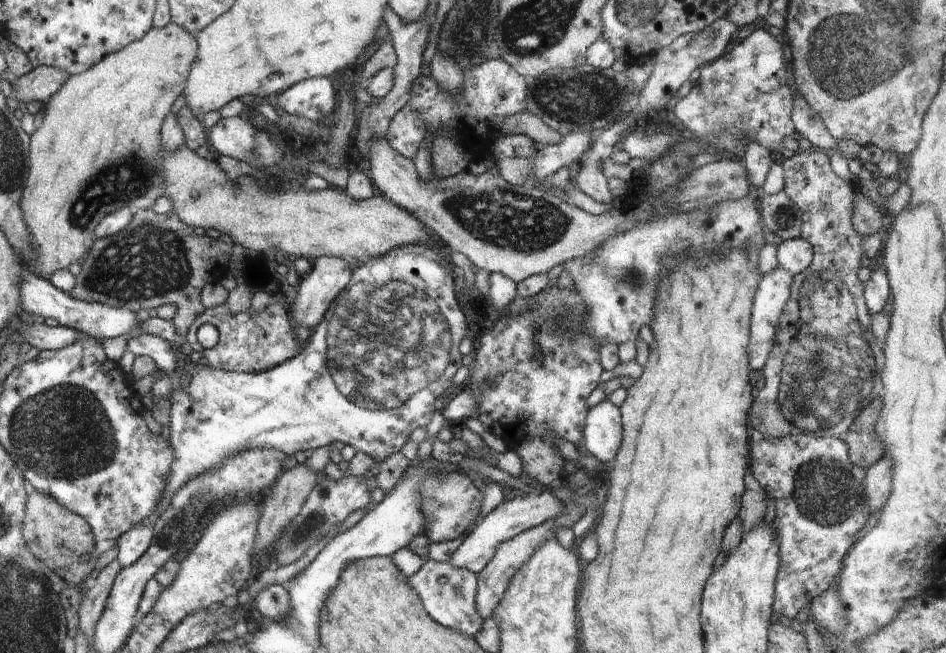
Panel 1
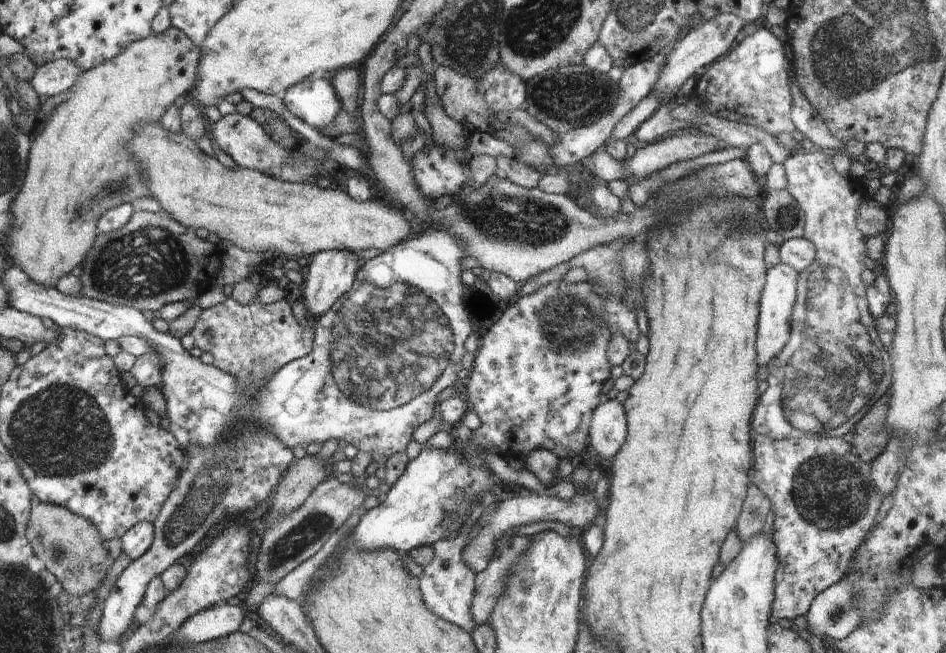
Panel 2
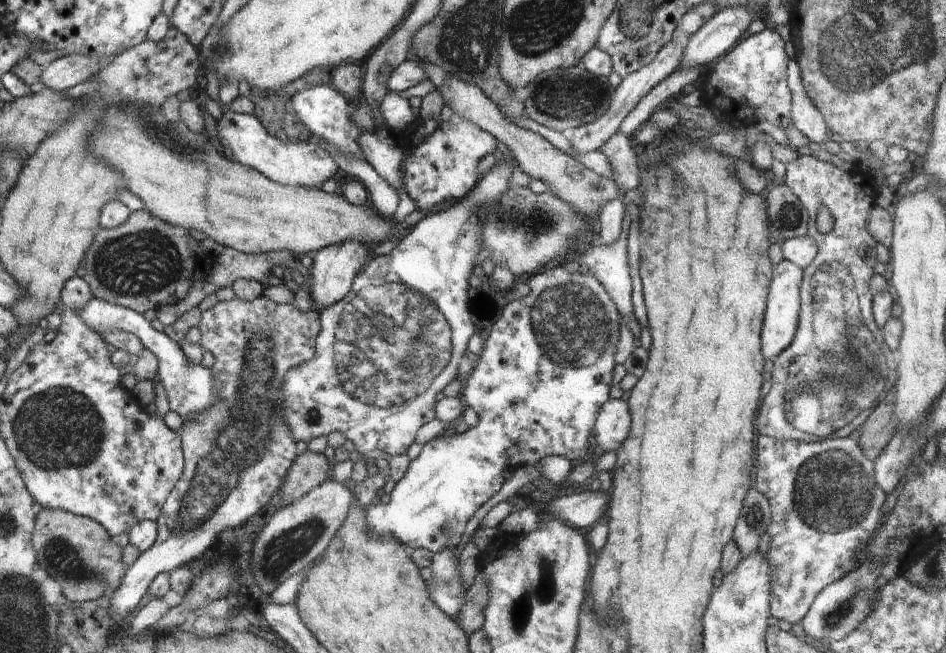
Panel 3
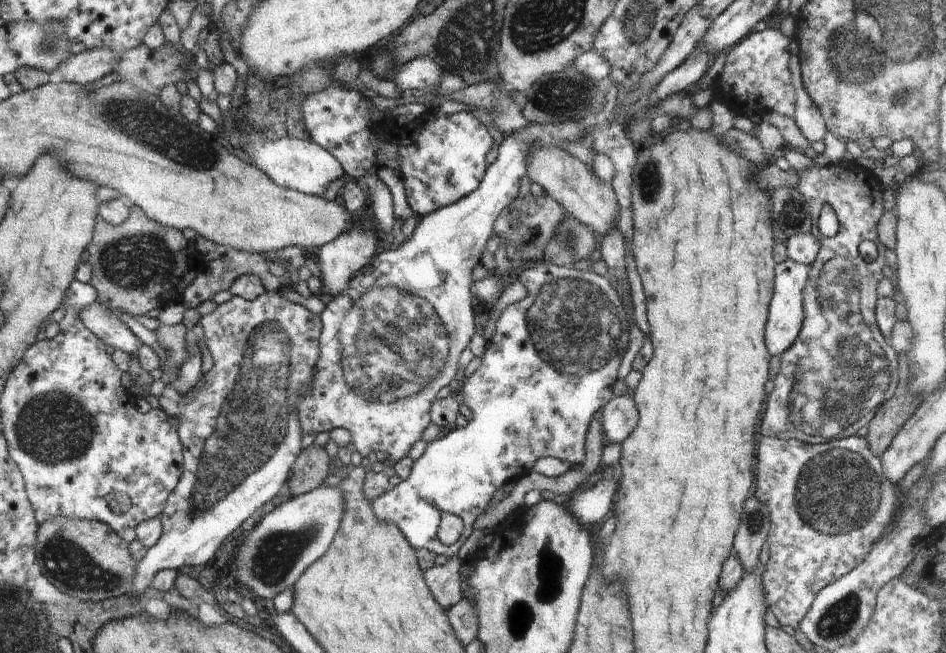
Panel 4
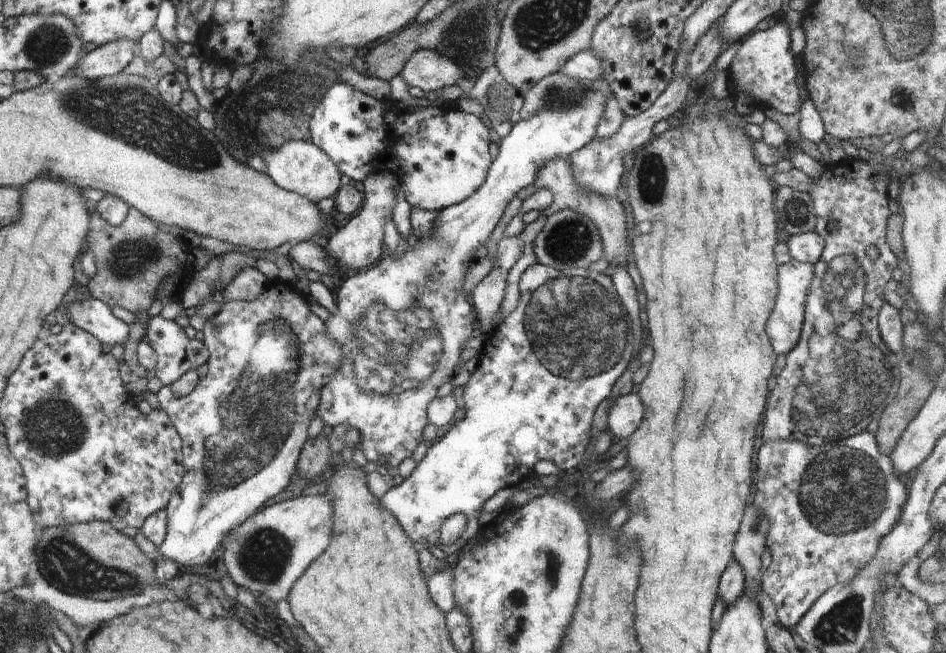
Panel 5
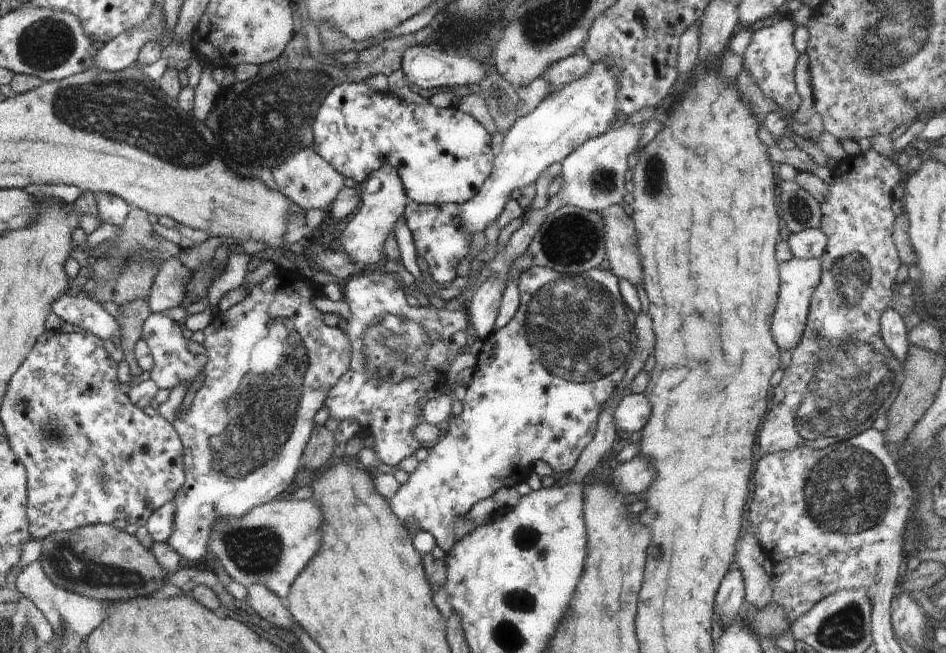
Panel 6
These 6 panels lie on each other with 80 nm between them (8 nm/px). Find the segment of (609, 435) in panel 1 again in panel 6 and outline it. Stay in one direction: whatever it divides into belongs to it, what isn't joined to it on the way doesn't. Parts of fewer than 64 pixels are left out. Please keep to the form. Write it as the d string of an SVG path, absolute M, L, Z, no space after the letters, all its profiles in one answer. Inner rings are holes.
M628 392L621 398L614 411L614 422L618 428L628 432L638 432L644 429L650 420L650 402L644 393Z

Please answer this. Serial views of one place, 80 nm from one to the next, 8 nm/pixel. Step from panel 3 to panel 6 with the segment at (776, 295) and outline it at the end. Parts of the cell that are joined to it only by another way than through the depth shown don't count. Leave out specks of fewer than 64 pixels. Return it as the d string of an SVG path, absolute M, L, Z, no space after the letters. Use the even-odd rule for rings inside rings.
M792 257L778 265L780 284L777 305L771 318L771 330L774 342L782 350L792 351L801 341L809 313L810 301L821 279L821 264L821 257L809 259Z

